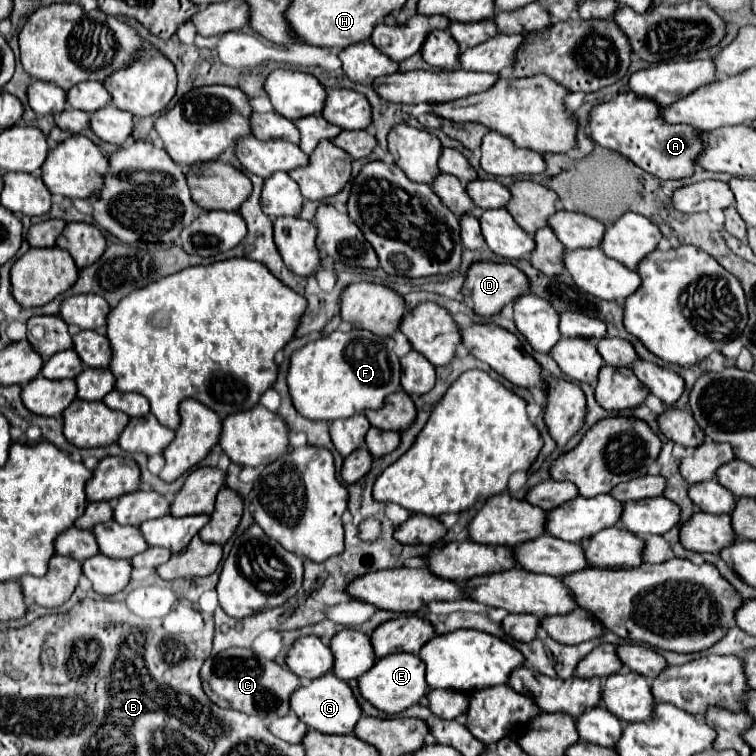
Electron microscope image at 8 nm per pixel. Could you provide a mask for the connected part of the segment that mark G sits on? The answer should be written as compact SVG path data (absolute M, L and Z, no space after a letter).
M332 673L322 675L320 679L314 679L304 687L298 687L294 695L290 695L290 711L296 713L298 719L302 719L308 727L318 729L320 733L328 733L328 735L352 735L354 725L358 723L362 715L362 709L356 697L352 695L348 683L344 683Z

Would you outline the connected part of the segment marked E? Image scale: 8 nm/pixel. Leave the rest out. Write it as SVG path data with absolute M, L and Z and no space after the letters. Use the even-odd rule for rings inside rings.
M412 653L386 655L386 657L378 659L372 665L372 669L368 669L364 675L358 677L358 691L378 711L382 711L386 715L396 715L400 711L408 709L410 705L418 703L426 695L428 685L424 679L424 663Z

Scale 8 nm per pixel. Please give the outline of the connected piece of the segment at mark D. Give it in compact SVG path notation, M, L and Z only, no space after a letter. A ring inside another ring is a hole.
M478 261L472 263L462 285L464 297L470 297L480 317L492 317L506 303L512 303L528 289L528 277L510 263Z

